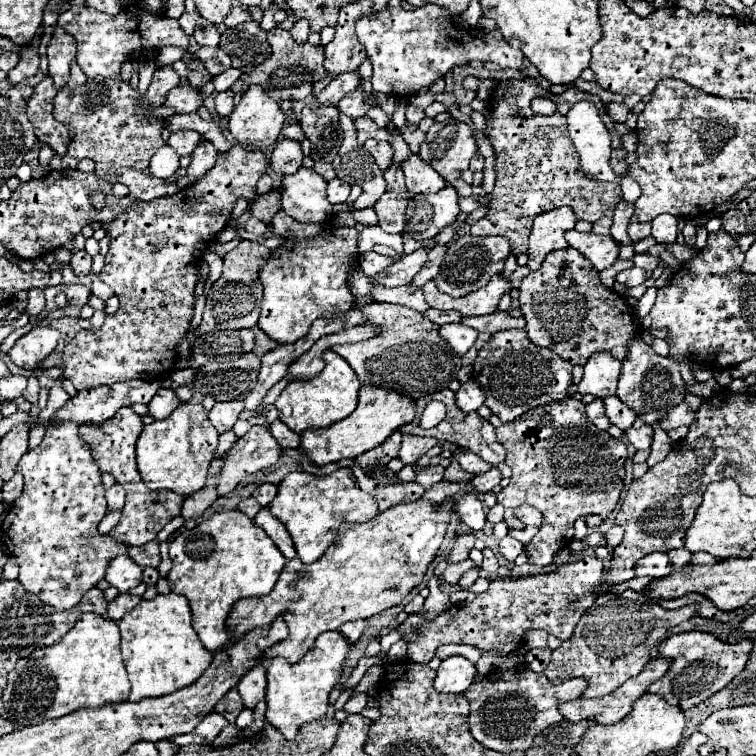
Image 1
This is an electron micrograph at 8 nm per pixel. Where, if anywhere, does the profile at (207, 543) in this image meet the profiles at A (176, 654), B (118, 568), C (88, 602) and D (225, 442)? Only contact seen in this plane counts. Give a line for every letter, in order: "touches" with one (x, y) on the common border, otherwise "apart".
A: touches (191, 621)
B: apart
C: apart
D: apart

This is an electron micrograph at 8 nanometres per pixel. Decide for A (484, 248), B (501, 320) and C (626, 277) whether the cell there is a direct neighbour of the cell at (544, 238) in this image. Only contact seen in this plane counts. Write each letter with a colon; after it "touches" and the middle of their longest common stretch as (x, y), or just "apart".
A: apart
B: apart
C: apart

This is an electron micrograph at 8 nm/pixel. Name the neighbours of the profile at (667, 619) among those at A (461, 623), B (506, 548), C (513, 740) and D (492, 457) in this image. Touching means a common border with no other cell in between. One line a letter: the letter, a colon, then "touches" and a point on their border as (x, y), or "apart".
A: touches (580, 616)
B: apart
C: touches (567, 679)
D: apart

